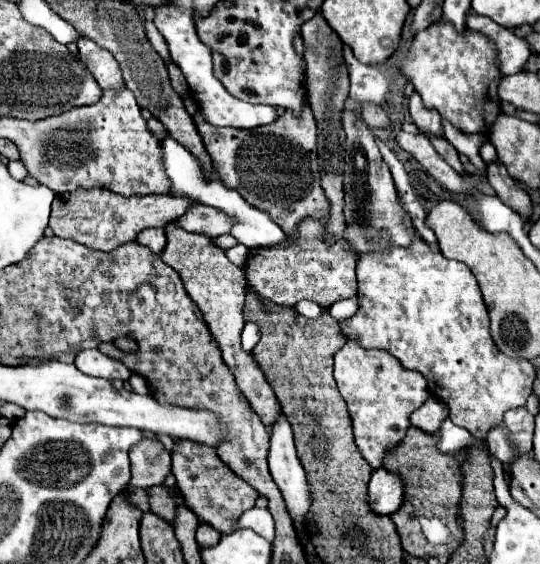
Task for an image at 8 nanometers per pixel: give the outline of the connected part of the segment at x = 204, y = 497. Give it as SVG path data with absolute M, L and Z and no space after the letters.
M176 441L174 449L172 449L172 473L178 481L178 491L186 503L186 507L190 511L194 511L194 515L202 521L212 525L216 531L220 533L232 533L234 521L246 511L254 507L254 501L258 499L258 491L254 487L250 487L244 479L240 479L232 469L228 469L216 455L216 449L208 447L208 445L200 445L200 443L192 443L192 441Z

